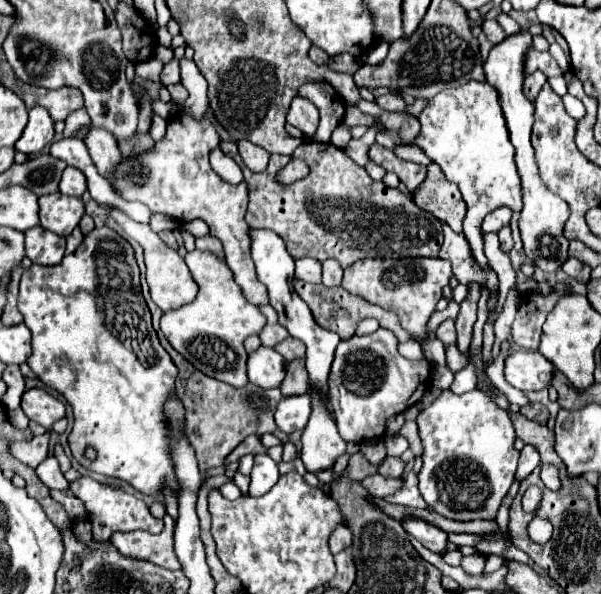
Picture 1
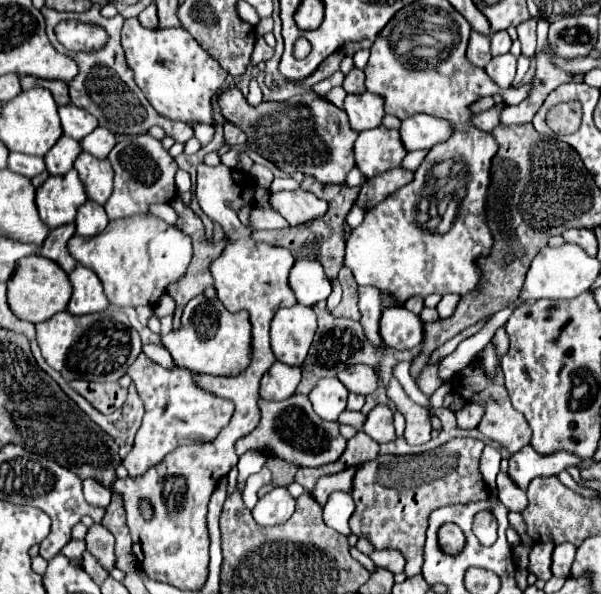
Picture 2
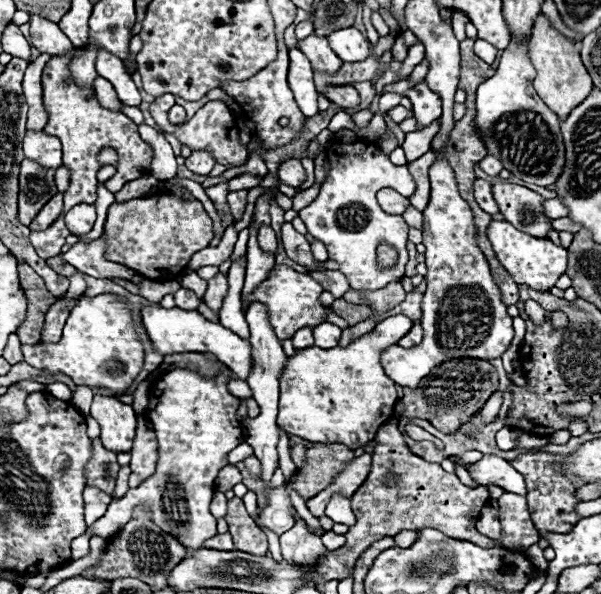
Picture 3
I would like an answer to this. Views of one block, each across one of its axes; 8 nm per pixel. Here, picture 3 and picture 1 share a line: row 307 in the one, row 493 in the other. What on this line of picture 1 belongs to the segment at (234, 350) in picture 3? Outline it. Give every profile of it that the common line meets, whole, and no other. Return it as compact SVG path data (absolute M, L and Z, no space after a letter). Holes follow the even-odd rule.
M108 226L94 228L76 252L64 256L60 264L50 268L32 264L26 268L20 278L18 310L32 332L32 354L28 358L28 366L48 388L60 392L74 410L76 422L68 436L74 458L88 470L120 478L144 494L160 496L164 480L174 492L178 492L162 416L162 404L174 390L176 366L162 344L150 344L150 356L142 356L142 360L138 360L138 356L134 356L134 348L128 346L128 340L114 336L114 332L106 328L106 312L102 312L102 298L98 296L98 272L94 272L94 252L98 252L98 240L102 240L102 236L114 234L116 232ZM86 448L94 448L94 460L86 458Z

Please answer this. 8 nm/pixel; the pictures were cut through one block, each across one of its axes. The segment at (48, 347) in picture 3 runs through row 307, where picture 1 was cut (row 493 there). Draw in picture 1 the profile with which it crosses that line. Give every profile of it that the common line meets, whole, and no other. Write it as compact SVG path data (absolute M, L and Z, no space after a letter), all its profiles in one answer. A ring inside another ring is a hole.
M82 476L78 480L74 480L70 484L70 490L84 502L88 514L90 514L90 522L92 522L92 532L94 532L94 538L96 540L108 540L112 532L116 530L122 530L122 532L128 532L128 530L150 530L150 532L160 532L164 528L164 522L160 518L154 518L148 510L148 506L134 498L132 494L120 490L120 488L110 488L110 486L102 486L100 482L88 478L88 476Z

